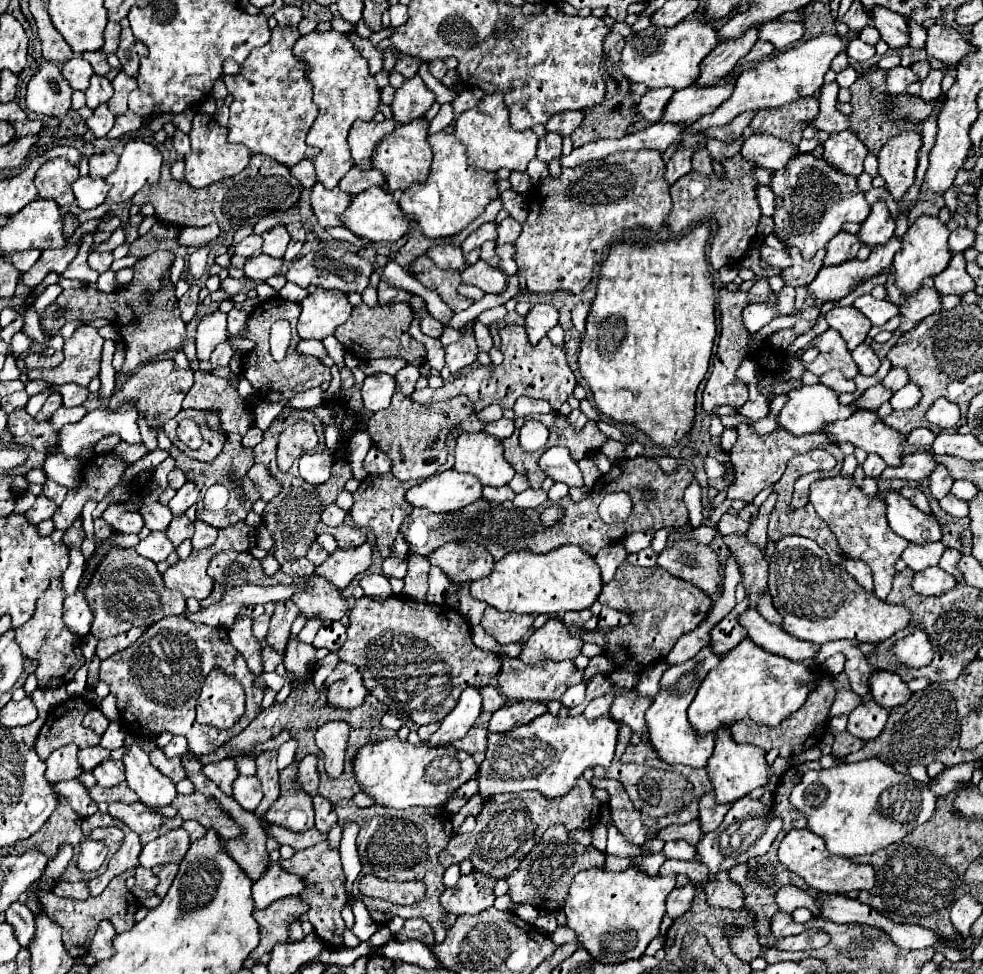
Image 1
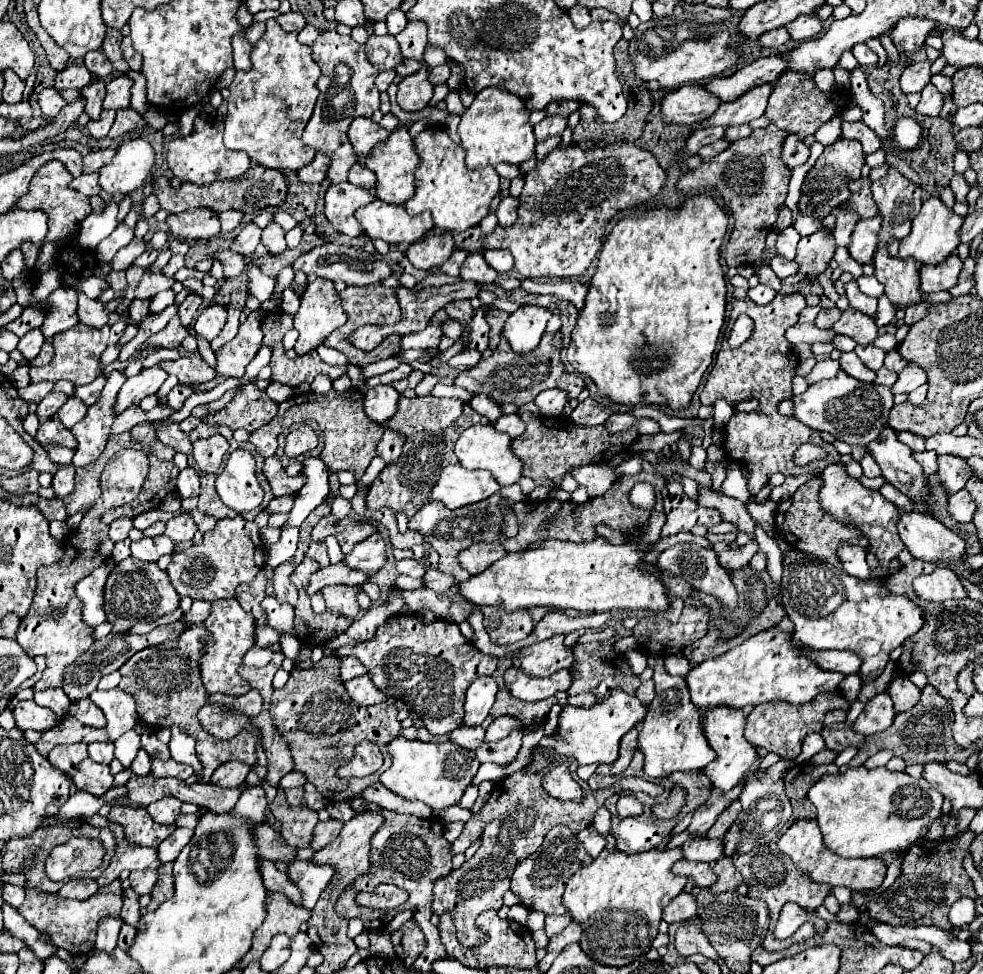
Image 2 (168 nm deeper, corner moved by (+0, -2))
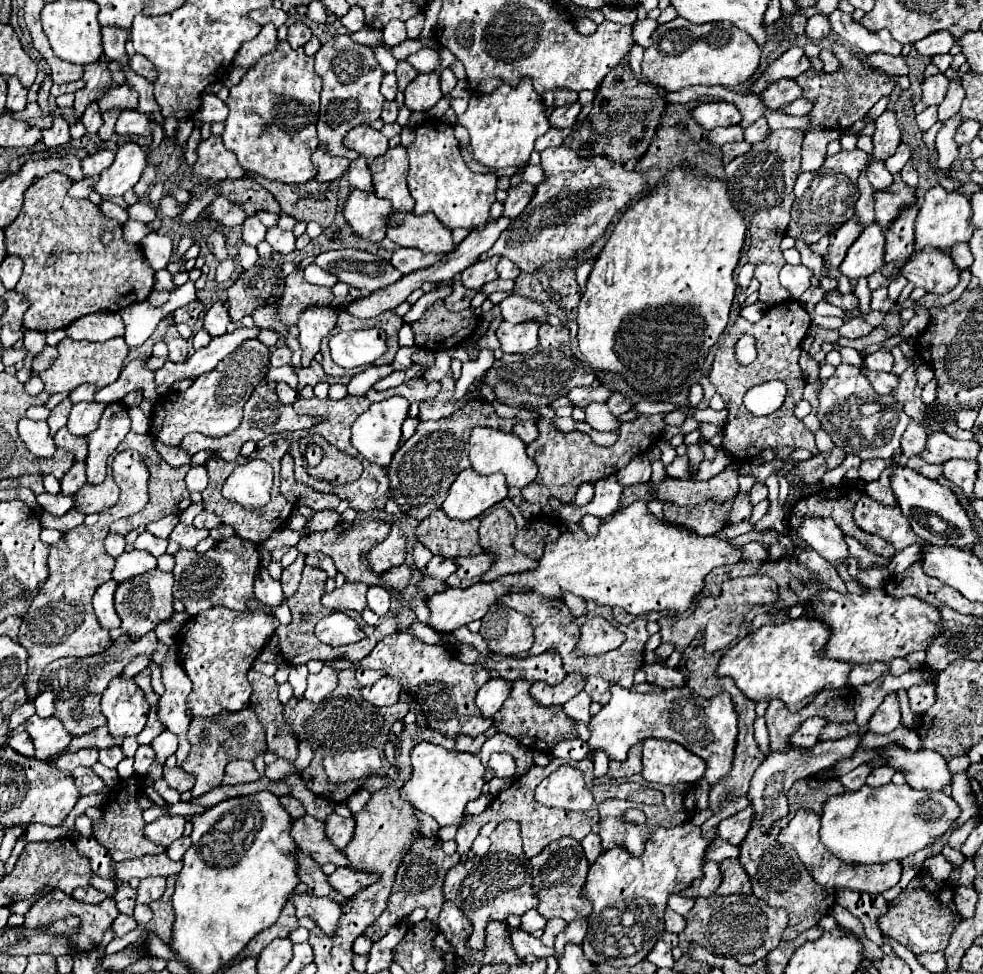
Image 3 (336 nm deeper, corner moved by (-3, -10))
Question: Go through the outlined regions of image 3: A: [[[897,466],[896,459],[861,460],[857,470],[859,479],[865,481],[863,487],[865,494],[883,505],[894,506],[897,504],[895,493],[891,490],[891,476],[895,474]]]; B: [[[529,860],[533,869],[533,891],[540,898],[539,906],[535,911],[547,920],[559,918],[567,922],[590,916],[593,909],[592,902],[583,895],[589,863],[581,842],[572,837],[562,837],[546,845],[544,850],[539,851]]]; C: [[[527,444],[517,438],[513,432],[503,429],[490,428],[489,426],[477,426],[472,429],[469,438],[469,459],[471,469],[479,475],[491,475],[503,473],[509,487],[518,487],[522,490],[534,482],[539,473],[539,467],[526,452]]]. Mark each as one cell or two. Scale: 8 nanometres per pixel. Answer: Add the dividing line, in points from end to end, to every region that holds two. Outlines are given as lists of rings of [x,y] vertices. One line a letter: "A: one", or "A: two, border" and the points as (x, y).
A: two, border (889, 460), (875, 479), (865, 483)
B: one
C: one

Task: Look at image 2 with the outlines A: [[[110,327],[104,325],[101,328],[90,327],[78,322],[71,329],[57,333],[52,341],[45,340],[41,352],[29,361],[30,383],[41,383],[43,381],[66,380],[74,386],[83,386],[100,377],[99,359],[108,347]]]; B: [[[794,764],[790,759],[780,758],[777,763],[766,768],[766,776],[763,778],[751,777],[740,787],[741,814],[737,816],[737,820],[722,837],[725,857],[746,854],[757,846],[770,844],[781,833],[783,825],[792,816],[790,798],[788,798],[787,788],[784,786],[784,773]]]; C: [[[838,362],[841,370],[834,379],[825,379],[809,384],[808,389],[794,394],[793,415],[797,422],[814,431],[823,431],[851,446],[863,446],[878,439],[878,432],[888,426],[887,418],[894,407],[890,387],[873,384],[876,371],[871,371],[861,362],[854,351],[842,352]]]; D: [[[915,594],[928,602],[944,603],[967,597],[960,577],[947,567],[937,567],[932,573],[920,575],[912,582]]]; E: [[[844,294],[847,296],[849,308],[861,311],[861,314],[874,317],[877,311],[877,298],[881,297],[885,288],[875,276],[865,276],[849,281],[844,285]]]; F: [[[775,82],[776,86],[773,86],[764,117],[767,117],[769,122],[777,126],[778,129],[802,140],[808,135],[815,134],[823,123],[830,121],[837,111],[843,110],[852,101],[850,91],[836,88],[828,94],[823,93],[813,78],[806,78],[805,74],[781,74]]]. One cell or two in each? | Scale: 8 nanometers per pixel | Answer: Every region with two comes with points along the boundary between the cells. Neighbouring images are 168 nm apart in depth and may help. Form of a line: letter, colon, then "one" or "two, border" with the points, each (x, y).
A: two, border (51, 341), (54, 353), (49, 362), (42, 366), (30, 367)
B: one
C: two, border (841, 370), (854, 378), (871, 382)
D: one
E: two, border (856, 280), (856, 285), (862, 292), (876, 298)
F: one

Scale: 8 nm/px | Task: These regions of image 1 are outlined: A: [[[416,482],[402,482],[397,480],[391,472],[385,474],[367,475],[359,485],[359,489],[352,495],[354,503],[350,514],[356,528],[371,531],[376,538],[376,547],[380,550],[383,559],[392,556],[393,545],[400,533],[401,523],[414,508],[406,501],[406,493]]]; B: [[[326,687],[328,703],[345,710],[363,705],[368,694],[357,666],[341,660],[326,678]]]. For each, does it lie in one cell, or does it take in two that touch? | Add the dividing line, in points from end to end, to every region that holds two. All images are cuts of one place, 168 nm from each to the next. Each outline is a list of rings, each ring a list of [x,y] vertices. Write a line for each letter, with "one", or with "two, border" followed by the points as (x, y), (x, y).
A: one
B: two, border (357, 670), (342, 678), (327, 687)

